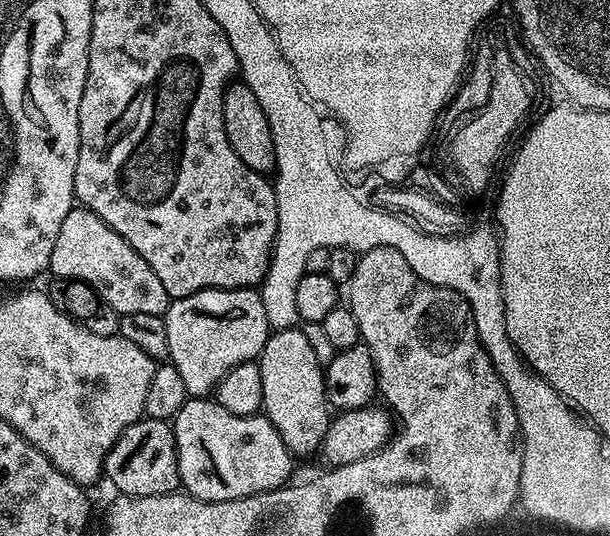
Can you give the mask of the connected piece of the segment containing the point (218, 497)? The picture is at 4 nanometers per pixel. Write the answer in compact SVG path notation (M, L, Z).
M190 397L172 420L176 457L178 458L178 482L185 494L200 501L232 501L265 491L275 491L277 487L287 486L291 482L290 474L294 471L295 456L284 445L276 425L268 421L265 414L237 415L228 413L210 397Z

